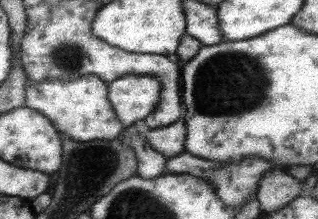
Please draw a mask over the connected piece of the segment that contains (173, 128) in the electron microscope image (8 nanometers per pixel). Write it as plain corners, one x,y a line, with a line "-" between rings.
184,120
172,123
168,126
150,129
144,133
152,148
160,151
167,158
178,156
185,152
187,144
187,124

